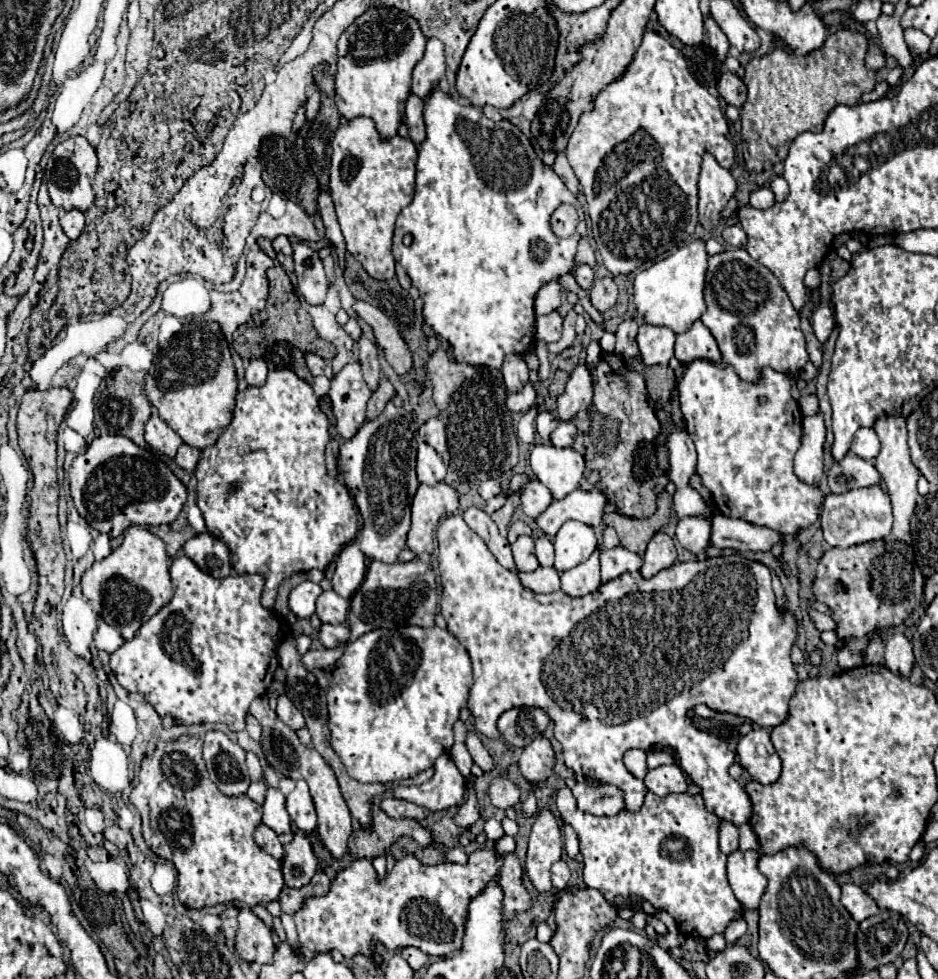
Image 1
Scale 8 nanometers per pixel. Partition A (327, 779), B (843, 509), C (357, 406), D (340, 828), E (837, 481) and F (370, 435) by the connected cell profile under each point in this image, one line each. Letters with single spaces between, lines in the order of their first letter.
A D
B
C
E
F

